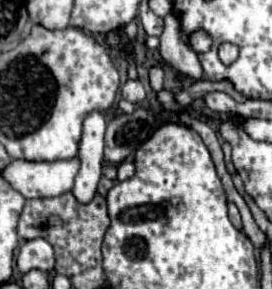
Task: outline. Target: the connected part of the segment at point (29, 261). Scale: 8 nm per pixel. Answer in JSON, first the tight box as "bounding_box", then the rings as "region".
{"bounding_box":[16,239,54,273],"region":[[[44,239],[24,241],[20,245],[20,253],[16,257],[16,265],[18,265],[20,273],[26,273],[30,269],[50,271],[54,267],[54,249]]]}

